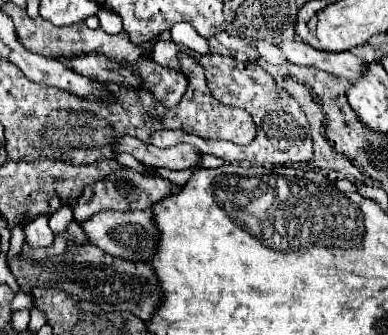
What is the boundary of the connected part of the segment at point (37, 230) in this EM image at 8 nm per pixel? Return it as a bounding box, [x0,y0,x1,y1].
[23,216,53,248]

